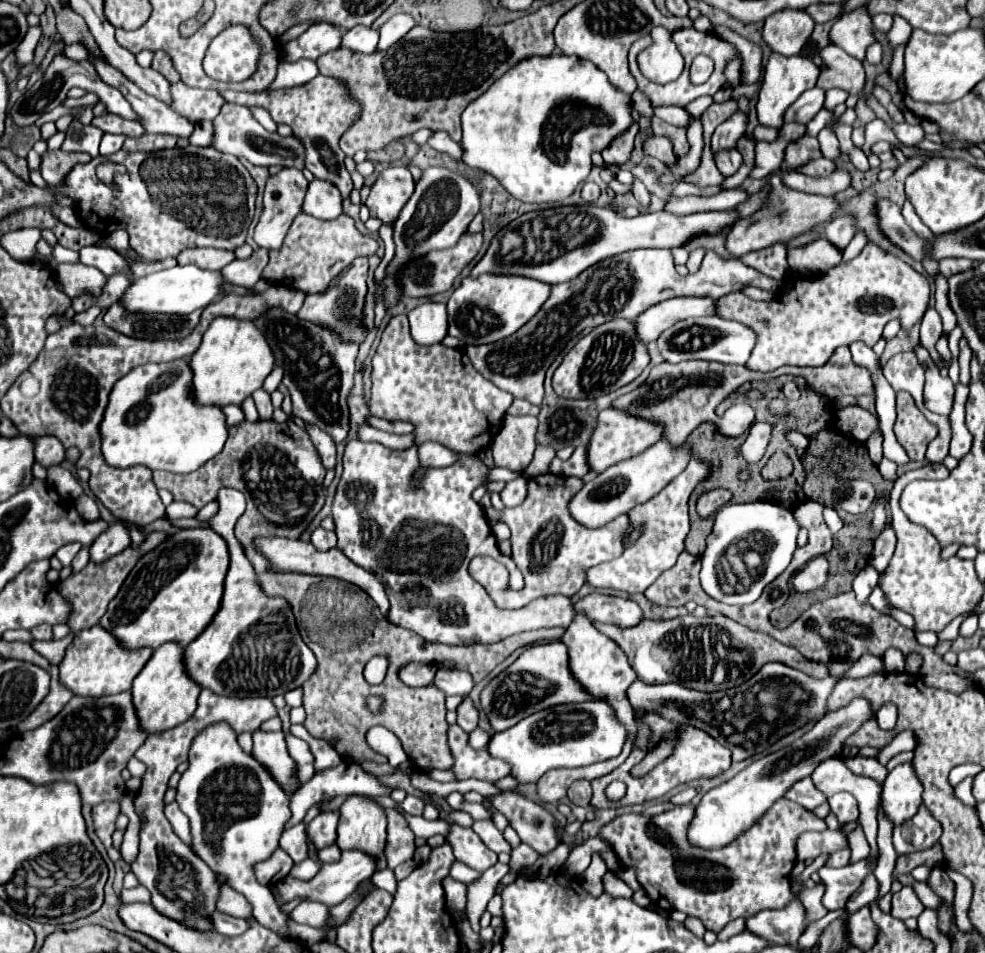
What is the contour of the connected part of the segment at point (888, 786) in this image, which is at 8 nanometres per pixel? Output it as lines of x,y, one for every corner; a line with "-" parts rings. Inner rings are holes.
911,763
897,765
883,783
881,807
885,817
893,825
909,821
921,807
923,787
911,767

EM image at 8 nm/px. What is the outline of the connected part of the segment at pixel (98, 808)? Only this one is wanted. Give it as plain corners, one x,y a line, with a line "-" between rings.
99,803
91,811
93,823
95,823
95,833
101,839
101,843
109,849
111,847
111,835
115,831
115,819
119,815
119,803

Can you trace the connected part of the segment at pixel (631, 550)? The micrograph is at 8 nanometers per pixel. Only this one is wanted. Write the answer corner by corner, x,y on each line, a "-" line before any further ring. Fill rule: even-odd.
691,459
685,471
677,479
673,479
659,495
633,507
629,511
629,527
623,535
623,547
625,547
623,555
609,563
601,563
587,569
585,573
587,583
595,589
609,587
628,594
643,593
665,569
673,567
683,551
685,535
689,533
689,513
687,513
689,495
695,489
695,485
703,477
707,477
707,473
709,473
707,463
699,463
699,459
-
637,529
639,529
639,537
631,541
631,533

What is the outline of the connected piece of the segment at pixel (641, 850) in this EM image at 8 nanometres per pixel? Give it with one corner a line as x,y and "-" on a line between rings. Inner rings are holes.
779,799
763,815
763,819
759,819
759,823
755,823
755,827
751,827
751,831
745,831
745,835
741,835
735,843
729,843
727,847
723,847
719,851
699,851
695,847
691,849
685,839
687,823
691,821
693,811
695,811
693,805
683,805
683,807
665,811
661,815
653,815
653,817
647,817
641,813
619,815
601,827
599,837
609,843
609,847
615,851
619,865
623,869
633,869
637,873
637,881
641,883
641,887
645,889
647,897
651,899
651,903
655,907
665,909
665,911
669,911
669,909
683,911
689,917
697,917
703,921
703,925
707,929
711,929
715,933
719,933
731,919
751,917
763,909
783,907
783,903
787,903
787,899
791,899
789,875
795,865
795,857
797,857
795,843
797,843
799,835
805,831
827,829
825,821
819,819
817,815
813,815
809,809
801,807
795,801

